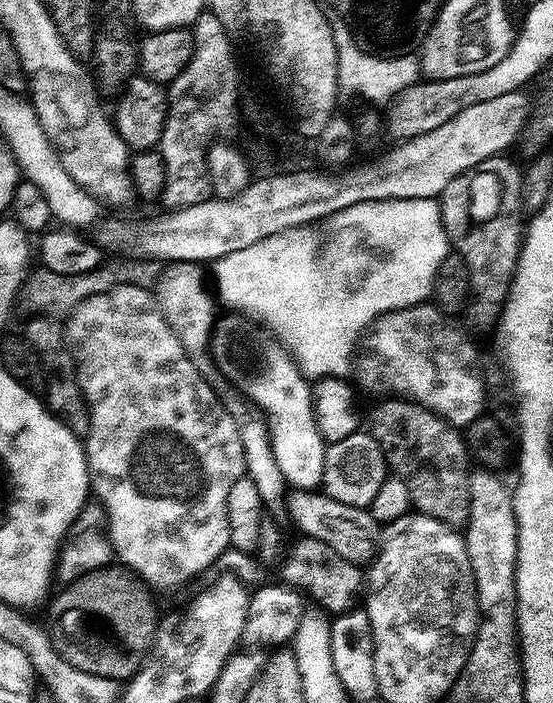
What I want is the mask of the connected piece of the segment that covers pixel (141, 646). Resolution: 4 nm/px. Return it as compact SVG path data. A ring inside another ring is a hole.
M108 566L97 567L93 571L84 573L77 580L73 580L71 584L67 585L64 593L57 600L54 600L54 604L57 608L61 608L62 606L82 606L84 609L91 611L93 608L94 611L101 612L105 616L105 621L109 625L114 622L124 624L124 629L122 629L125 632L124 640L128 640L128 648L132 648L132 653L128 655L128 660L118 662L118 667L114 669L114 674L111 677L111 679L117 682L124 682L136 675L142 663L142 657L151 649L152 642L156 639L158 615L156 616L156 604L152 601L151 594L153 595L153 593L150 591L149 585L145 584L131 568L125 566L115 566L116 568L104 567Z

